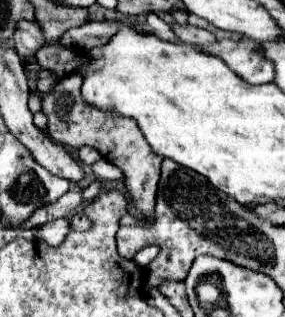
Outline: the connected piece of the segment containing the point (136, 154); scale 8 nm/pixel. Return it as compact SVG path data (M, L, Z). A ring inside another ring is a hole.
M72 73L68 77L62 77L54 89L42 99L42 111L48 117L48 135L68 147L82 147L90 145L102 153L102 157L108 157L106 161L114 163L124 171L124 185L130 193L134 209L142 213L142 221L146 227L152 227L156 223L156 189L160 179L160 165L162 157L154 155L154 151L148 147L146 139L140 135L140 129L134 119L124 119L116 115L102 115L102 111L96 111L94 107L88 107L80 99L80 75Z

